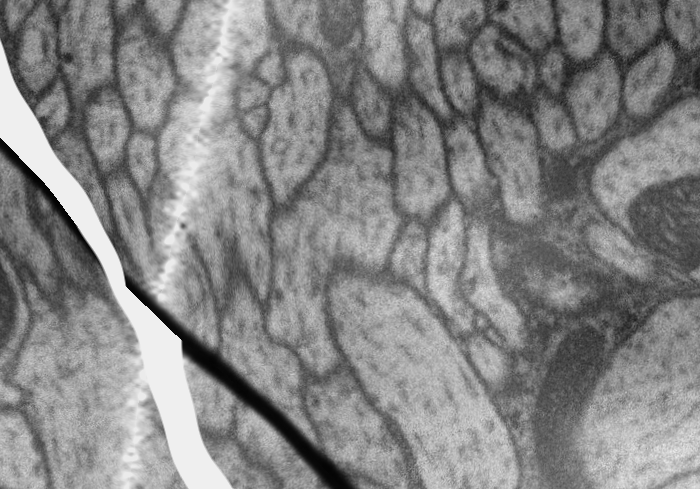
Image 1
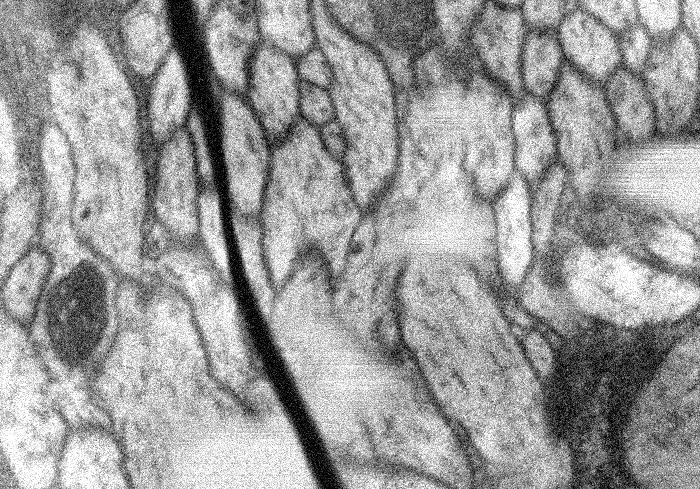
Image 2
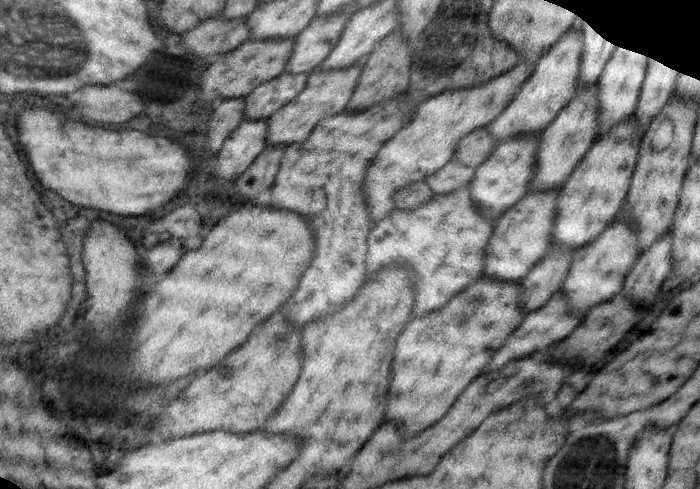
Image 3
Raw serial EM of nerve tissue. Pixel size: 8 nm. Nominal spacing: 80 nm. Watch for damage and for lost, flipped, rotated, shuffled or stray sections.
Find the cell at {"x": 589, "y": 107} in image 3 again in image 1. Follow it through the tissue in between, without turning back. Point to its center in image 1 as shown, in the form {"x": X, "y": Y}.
{"x": 200, "y": 44}

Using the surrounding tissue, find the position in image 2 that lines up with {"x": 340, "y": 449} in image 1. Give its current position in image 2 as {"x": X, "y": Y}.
{"x": 407, "y": 462}

